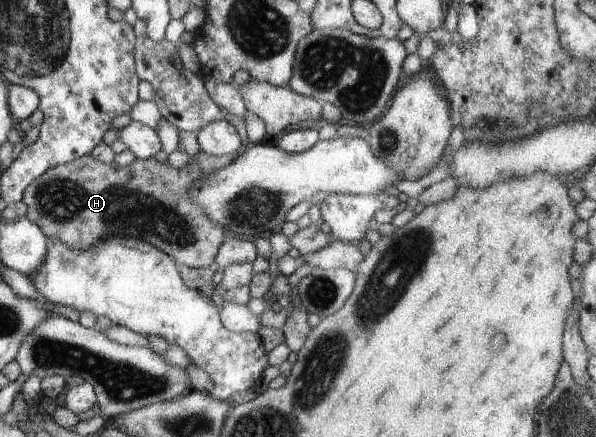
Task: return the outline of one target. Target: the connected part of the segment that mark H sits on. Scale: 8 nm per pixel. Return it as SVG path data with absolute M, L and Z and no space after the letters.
M91 154L78 157L68 164L56 165L36 177L26 189L23 203L27 206L26 218L38 225L42 233L54 241L66 243L70 249L86 251L98 241L108 237L132 237L160 249L179 266L206 268L215 263L220 245L224 243L224 227L204 213L200 205L188 199L188 189L194 189L204 175L198 164L188 164L175 169L168 162L159 163L155 158L134 159L122 167L116 162L102 163Z

